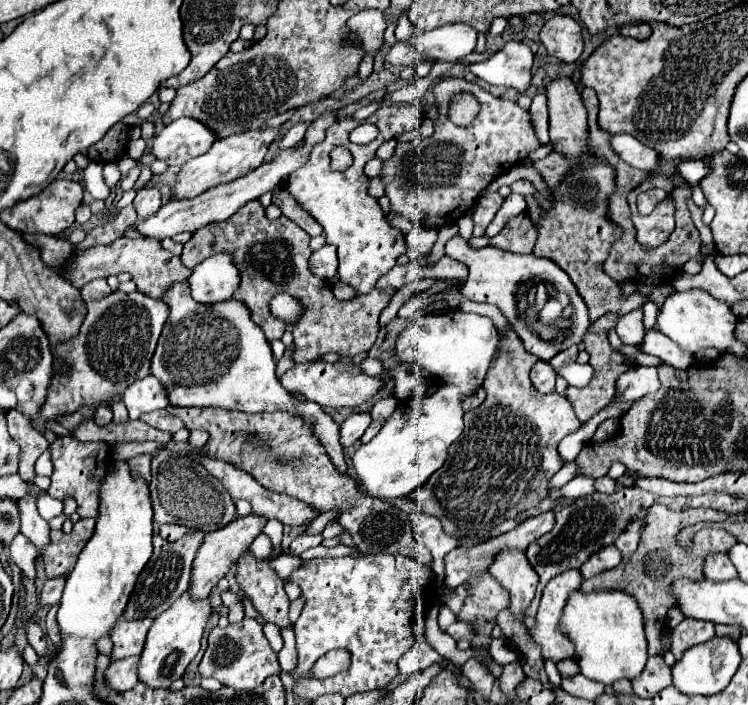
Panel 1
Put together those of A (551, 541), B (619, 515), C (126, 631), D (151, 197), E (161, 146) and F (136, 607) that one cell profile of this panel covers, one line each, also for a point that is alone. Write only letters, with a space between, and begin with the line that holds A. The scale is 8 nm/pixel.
A B
C
D
E
F

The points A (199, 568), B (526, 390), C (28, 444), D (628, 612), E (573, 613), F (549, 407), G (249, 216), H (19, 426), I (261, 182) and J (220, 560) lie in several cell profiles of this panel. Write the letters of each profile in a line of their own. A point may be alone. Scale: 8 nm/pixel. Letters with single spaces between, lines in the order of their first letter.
A J
B F
C H
D E
G
I

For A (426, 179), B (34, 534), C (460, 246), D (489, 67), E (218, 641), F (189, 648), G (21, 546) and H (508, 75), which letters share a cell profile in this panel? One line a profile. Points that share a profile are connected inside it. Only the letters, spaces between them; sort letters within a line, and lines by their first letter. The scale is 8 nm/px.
A
B
C
D H
E
F
G

